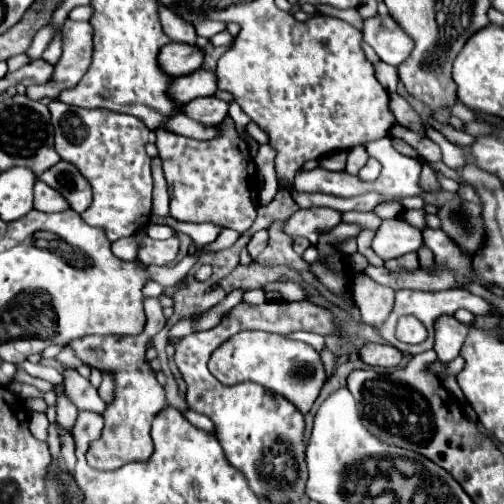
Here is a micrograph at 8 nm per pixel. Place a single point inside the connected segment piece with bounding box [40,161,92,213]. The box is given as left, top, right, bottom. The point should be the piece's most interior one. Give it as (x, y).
(63, 177)

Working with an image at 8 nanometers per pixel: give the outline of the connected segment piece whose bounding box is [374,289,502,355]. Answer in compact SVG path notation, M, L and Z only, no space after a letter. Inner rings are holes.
M402 289L402 291L396 291L394 307L392 307L392 313L388 315L388 319L386 319L382 325L376 325L374 329L378 331L378 335L380 335L388 345L396 347L398 351L408 353L408 355L418 355L418 353L428 351L428 349L434 347L434 323L436 323L436 319L442 317L442 315L454 315L458 309L468 309L468 311L474 313L476 317L480 317L480 315L490 315L490 313L502 315L502 311L500 311L496 305L492 305L490 301L486 301L486 299L478 297L478 295L472 295L470 291L464 291L464 289L448 289L448 291L438 291L438 293L424 293L424 291L406 291L406 289ZM402 315L414 315L416 319L420 319L420 321L424 323L424 327L428 329L428 339L426 339L424 343L420 343L420 345L406 345L406 343L400 343L400 341L396 339L394 329L396 329L398 317L402 317Z

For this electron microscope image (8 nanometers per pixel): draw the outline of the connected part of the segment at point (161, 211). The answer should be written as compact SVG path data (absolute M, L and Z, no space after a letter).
M156 157L152 159L152 173L154 173L154 195L152 195L152 215L166 217L168 215L168 191L166 179L162 175L162 161Z

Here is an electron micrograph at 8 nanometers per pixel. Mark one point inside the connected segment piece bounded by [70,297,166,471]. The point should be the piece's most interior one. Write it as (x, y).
(126, 437)

